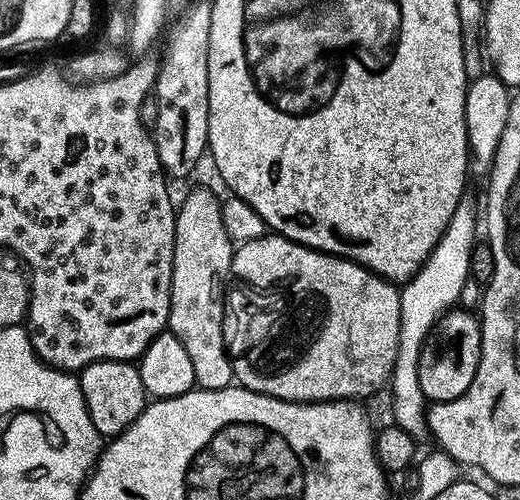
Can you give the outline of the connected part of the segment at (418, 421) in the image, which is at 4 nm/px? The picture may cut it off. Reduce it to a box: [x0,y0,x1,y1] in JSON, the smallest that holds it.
[388,209,475,441]

